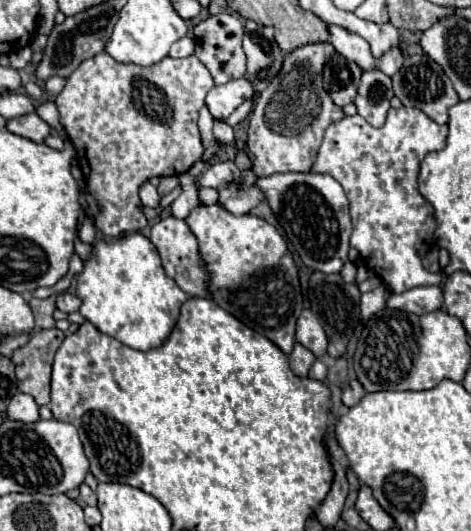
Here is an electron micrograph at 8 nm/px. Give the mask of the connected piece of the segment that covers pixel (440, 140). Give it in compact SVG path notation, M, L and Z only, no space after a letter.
M408 107L390 109L386 123L378 129L372 127L360 115L344 117L342 121L336 121L326 129L324 143L310 169L312 173L332 175L344 187L346 197L350 201L350 217L354 227L350 245L360 251L366 265L382 279L384 285L390 287L392 293L402 293L424 285L440 285L442 281L440 273L430 273L422 267L422 257L432 245L436 217L434 217L434 207L418 191L418 171L426 153L446 147L446 129L448 125L438 125L420 109L408 109Z

